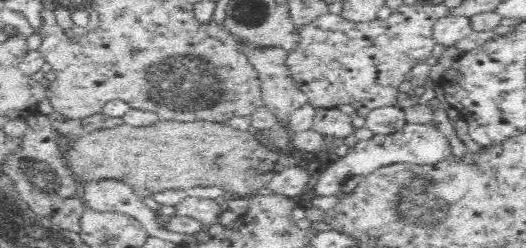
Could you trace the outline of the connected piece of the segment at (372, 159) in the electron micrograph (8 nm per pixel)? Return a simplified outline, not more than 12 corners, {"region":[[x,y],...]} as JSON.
{"region":[[432,123],[356,141],[314,178],[322,197],[348,194],[382,166],[452,156]]}

